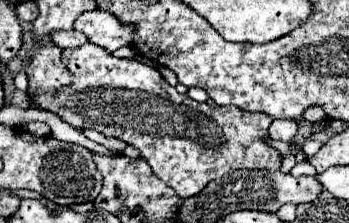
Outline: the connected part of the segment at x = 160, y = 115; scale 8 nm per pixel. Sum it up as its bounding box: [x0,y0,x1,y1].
[30,44,280,198]

